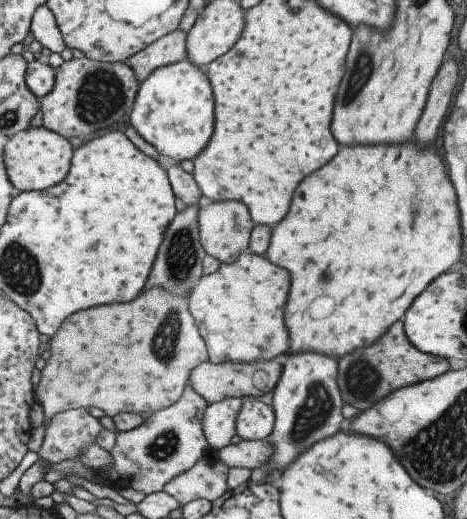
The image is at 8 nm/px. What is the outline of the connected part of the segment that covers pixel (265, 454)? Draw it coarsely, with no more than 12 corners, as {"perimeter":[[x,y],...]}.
{"perimeter":[[268,440],[240,441],[217,452],[227,468],[254,470],[272,456]]}

